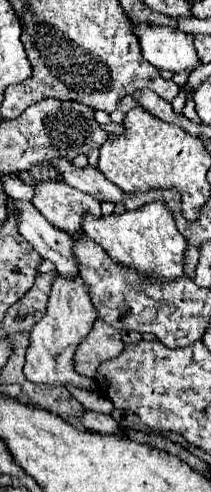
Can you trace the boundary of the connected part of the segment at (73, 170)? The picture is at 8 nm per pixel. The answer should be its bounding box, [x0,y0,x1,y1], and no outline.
[51,158,148,210]

